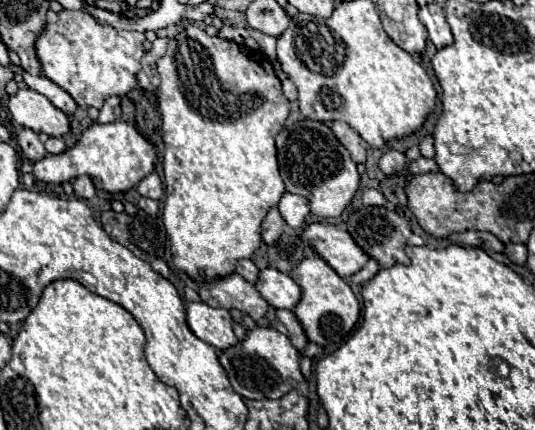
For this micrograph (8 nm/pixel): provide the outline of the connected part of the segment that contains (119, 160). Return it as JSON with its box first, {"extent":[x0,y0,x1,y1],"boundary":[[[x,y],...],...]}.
{"extent":[34,122,156,194],"boundary":[[[112,122],[112,124],[92,124],[82,132],[78,142],[70,146],[62,154],[48,154],[46,158],[34,164],[34,178],[48,184],[62,184],[70,182],[80,176],[88,176],[96,190],[104,190],[110,194],[128,192],[134,184],[138,184],[146,174],[154,170],[156,152],[154,146],[140,136],[134,126],[126,122]]]}

